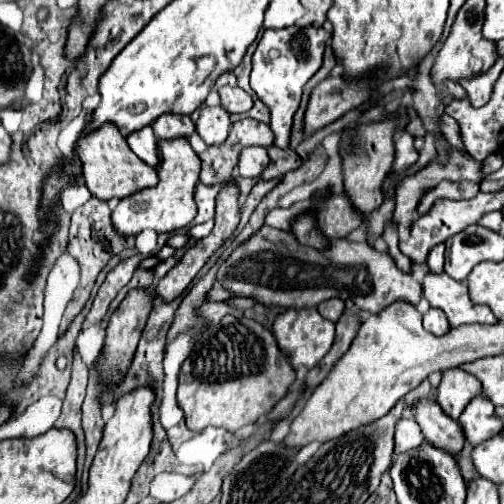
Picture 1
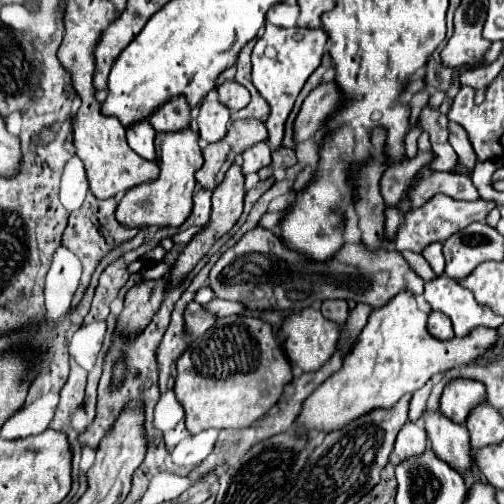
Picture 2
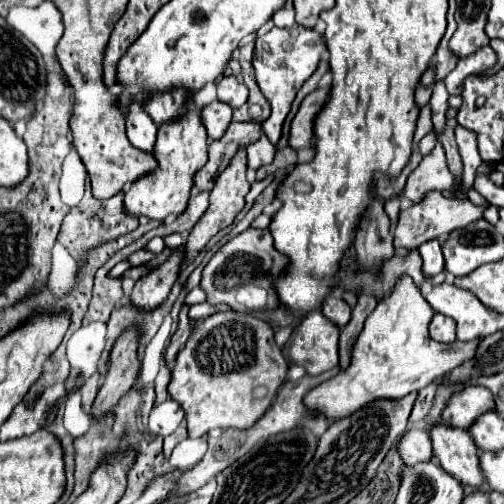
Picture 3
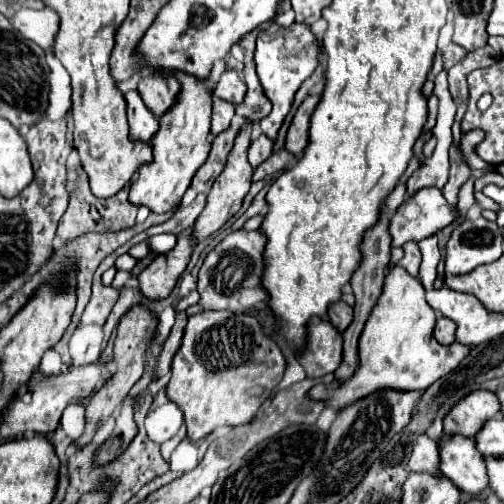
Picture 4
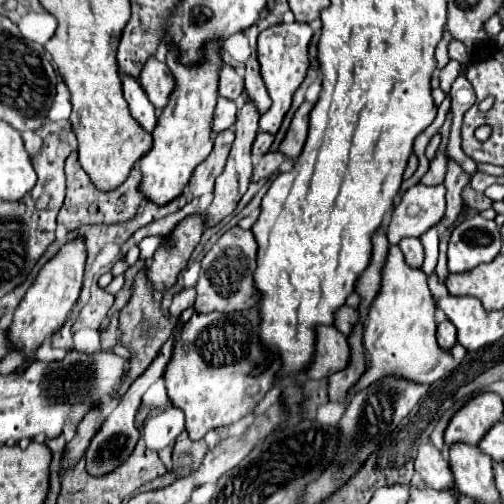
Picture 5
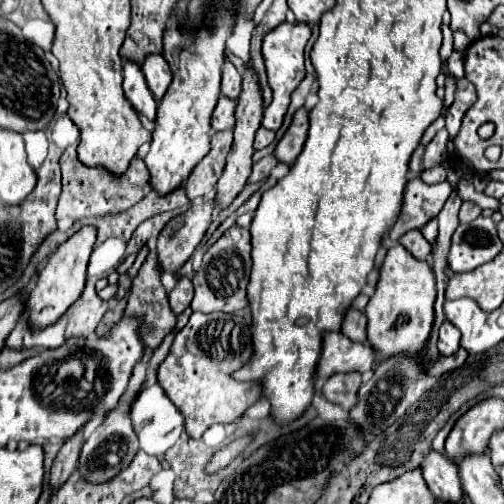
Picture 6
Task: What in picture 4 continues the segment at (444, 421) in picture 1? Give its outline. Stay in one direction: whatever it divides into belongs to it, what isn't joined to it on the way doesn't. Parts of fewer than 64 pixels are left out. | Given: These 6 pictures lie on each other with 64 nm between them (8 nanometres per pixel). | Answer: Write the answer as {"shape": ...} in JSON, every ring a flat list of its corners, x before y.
{"shape":[[444,434,440,440,440,460,444,476,462,492,480,496,488,488,486,458,476,450,472,438]]}

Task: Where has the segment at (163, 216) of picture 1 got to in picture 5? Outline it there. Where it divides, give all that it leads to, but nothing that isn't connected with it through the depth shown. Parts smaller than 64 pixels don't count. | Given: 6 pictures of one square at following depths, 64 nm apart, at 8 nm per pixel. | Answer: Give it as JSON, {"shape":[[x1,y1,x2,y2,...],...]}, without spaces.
{"shape":[[208,48,208,60,198,64,198,68,176,64,176,56,168,52,166,64,174,74,176,88,172,90,172,96,168,96,168,104,158,116,158,124,152,132,152,150,138,162,142,170,140,190,148,200,160,206,182,194,194,168,212,152,212,112,218,98,220,52,216,52,216,48]]}

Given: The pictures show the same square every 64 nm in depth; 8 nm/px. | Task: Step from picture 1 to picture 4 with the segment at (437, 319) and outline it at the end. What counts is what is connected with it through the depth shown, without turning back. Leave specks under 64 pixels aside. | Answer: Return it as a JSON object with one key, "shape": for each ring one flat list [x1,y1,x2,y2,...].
{"shape":[[442,318,442,320,436,322,434,338,436,338,440,344,448,346,448,344,452,344,452,342,456,340,456,338,454,338,454,332,456,332,456,324,454,324,450,318]]}

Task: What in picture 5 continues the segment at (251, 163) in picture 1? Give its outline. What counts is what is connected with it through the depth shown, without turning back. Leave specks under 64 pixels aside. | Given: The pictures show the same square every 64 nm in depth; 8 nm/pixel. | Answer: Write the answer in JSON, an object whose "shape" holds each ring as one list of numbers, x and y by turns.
{"shape":[[258,132,256,140,254,140,254,146,252,146,252,154,254,154,254,156,266,154,272,142,274,142,274,136,272,136,272,134,268,134,268,132]]}

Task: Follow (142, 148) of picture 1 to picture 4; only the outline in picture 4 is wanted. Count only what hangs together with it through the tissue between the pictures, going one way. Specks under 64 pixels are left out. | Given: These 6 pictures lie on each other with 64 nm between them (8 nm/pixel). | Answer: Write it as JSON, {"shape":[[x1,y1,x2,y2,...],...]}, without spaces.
{"shape":[[128,90,124,94,128,104,128,122,130,122,130,138,132,140,144,140,148,142,154,132,158,130,158,120,144,108,144,102,140,100,138,90]]}

